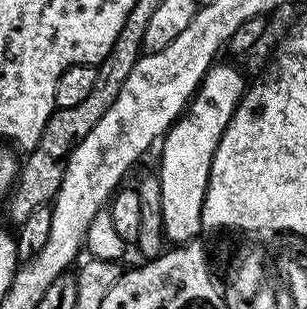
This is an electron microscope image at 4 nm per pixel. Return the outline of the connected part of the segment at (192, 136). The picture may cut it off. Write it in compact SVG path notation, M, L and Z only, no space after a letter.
M212 65L200 81L200 89L188 103L188 109L177 118L159 143L162 188L162 234L169 243L190 242L201 233L200 213L208 187L214 152L222 140L222 132L230 124L232 113L244 96L246 81L232 66Z

